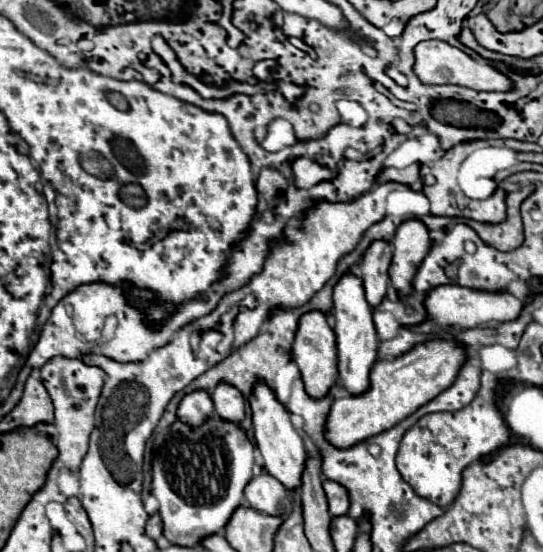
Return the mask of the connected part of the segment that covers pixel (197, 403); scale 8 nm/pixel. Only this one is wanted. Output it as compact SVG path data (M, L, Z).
M192 391L178 405L178 419L190 425L204 423L214 411L214 403L208 391Z

